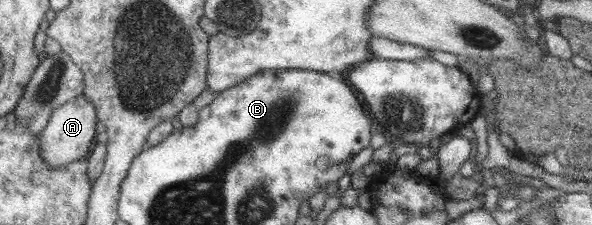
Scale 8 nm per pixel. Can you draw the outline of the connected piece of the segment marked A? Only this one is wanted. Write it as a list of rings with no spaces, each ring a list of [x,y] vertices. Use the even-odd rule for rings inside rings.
[[[82,95],[65,102],[54,108],[49,115],[45,128],[39,133],[39,155],[50,168],[63,167],[71,162],[86,158],[92,145],[91,140],[95,136],[95,122],[98,118],[95,107],[91,101]]]

